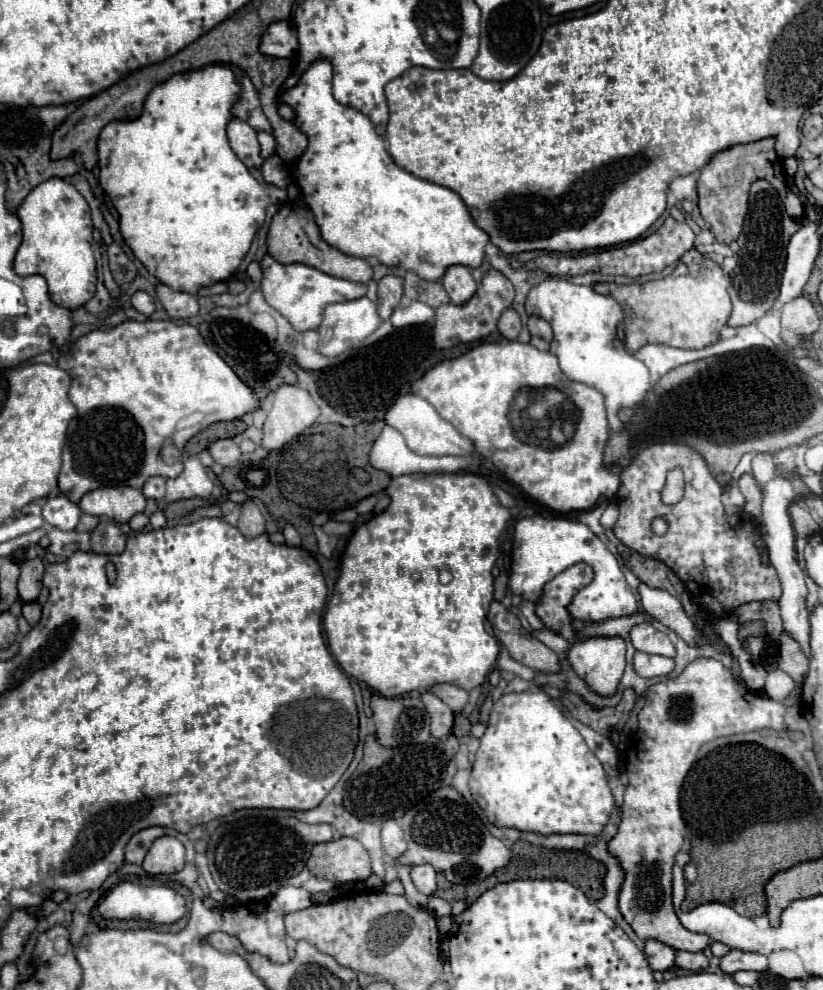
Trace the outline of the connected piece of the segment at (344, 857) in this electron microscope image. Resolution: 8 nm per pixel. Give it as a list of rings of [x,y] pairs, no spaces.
[[[351,837],[315,845],[307,861],[307,869],[317,879],[333,883],[365,881],[371,875],[371,861],[365,847]]]

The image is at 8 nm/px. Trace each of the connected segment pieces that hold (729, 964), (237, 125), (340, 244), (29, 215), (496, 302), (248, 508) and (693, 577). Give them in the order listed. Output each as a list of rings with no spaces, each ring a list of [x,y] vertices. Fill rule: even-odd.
[[[731,949],[719,963],[723,973],[737,973],[737,971],[765,971],[767,969],[767,957],[759,953],[745,953]]]
[[[233,119],[227,127],[229,133],[229,143],[231,149],[235,151],[235,155],[247,165],[247,167],[255,167],[261,169],[263,165],[263,157],[261,157],[261,147],[257,141],[257,133],[253,127],[249,127],[245,121]]]
[[[319,59],[301,75],[299,83],[283,91],[281,101],[295,109],[295,125],[307,135],[307,151],[295,161],[291,177],[303,191],[305,203],[311,207],[321,237],[339,251],[353,257],[377,257],[387,267],[403,267],[425,281],[445,275],[451,265],[479,267],[485,259],[489,235],[477,227],[465,201],[451,189],[419,179],[401,169],[387,151],[385,139],[377,135],[373,123],[357,109],[341,105],[331,95],[331,63]]]
[[[53,177],[39,183],[19,205],[17,215],[23,223],[23,241],[13,259],[15,273],[37,273],[47,279],[51,301],[67,309],[85,305],[95,295],[95,255],[91,249],[93,227],[87,201],[79,191]]]
[[[489,271],[483,277],[477,293],[465,305],[447,303],[447,305],[441,305],[439,309],[435,309],[435,325],[433,325],[435,349],[451,349],[459,343],[471,343],[475,339],[481,339],[481,337],[493,333],[497,329],[497,321],[499,321],[501,313],[511,307],[513,297],[515,297],[515,291],[513,291],[511,281],[505,275],[501,275],[499,271]]]
[[[245,501],[243,503],[243,513],[239,517],[239,523],[237,523],[237,529],[247,537],[257,537],[265,531],[265,519],[261,515],[261,511],[253,505],[253,501]]]
[[[671,443],[651,445],[621,471],[619,479],[619,521],[613,529],[615,537],[629,549],[663,561],[715,619],[743,603],[765,599],[777,601],[781,597],[775,569],[761,565],[763,539],[757,527],[749,525],[749,521],[739,521],[731,527],[721,505],[723,487],[711,477],[707,463],[693,449]],[[675,467],[685,475],[685,495],[679,503],[665,505],[661,501],[661,491],[667,473]],[[657,515],[663,515],[669,523],[665,535],[655,535],[651,531],[651,521]]]

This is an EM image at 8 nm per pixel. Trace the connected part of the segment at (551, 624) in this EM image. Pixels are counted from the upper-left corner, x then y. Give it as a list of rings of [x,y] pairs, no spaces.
[[[575,563],[545,583],[543,595],[535,603],[535,615],[547,629],[557,631],[567,641],[579,639],[573,629],[569,605],[573,597],[593,581],[593,569],[587,563]]]

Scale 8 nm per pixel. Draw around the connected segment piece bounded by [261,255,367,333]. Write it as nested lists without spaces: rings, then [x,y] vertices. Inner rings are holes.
[[[265,255],[261,261],[263,267],[263,283],[261,283],[261,291],[265,295],[265,301],[277,309],[291,325],[295,331],[309,331],[309,329],[317,329],[321,319],[323,319],[323,311],[329,303],[341,303],[341,301],[353,301],[359,299],[367,293],[367,289],[359,283],[347,281],[347,279],[339,279],[339,277],[331,277],[319,269],[313,269],[309,265],[303,263],[291,263],[291,265],[281,265],[277,263],[271,255]]]

